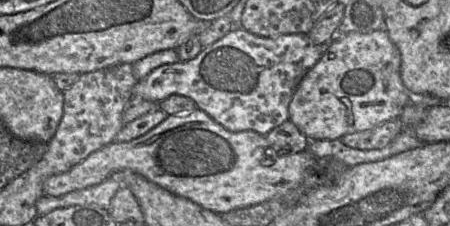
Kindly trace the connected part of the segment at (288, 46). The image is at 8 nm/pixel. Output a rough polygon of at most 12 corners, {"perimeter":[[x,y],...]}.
{"perimeter":[[230,30],[132,96],[191,98],[231,132],[266,135],[321,46]]}

